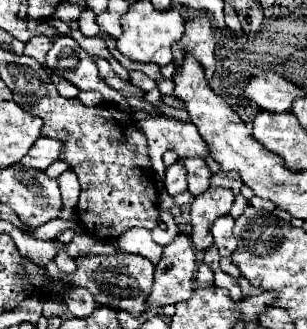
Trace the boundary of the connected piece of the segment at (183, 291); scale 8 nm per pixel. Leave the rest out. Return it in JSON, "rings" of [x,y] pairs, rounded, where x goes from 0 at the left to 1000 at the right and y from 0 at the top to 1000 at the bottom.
{"rings":[[[580,705],[573,723],[534,748],[528,790],[508,802],[482,930],[541,930],[612,912],[625,894],[632,827],[638,772],[625,760],[619,717],[606,705]]]}

